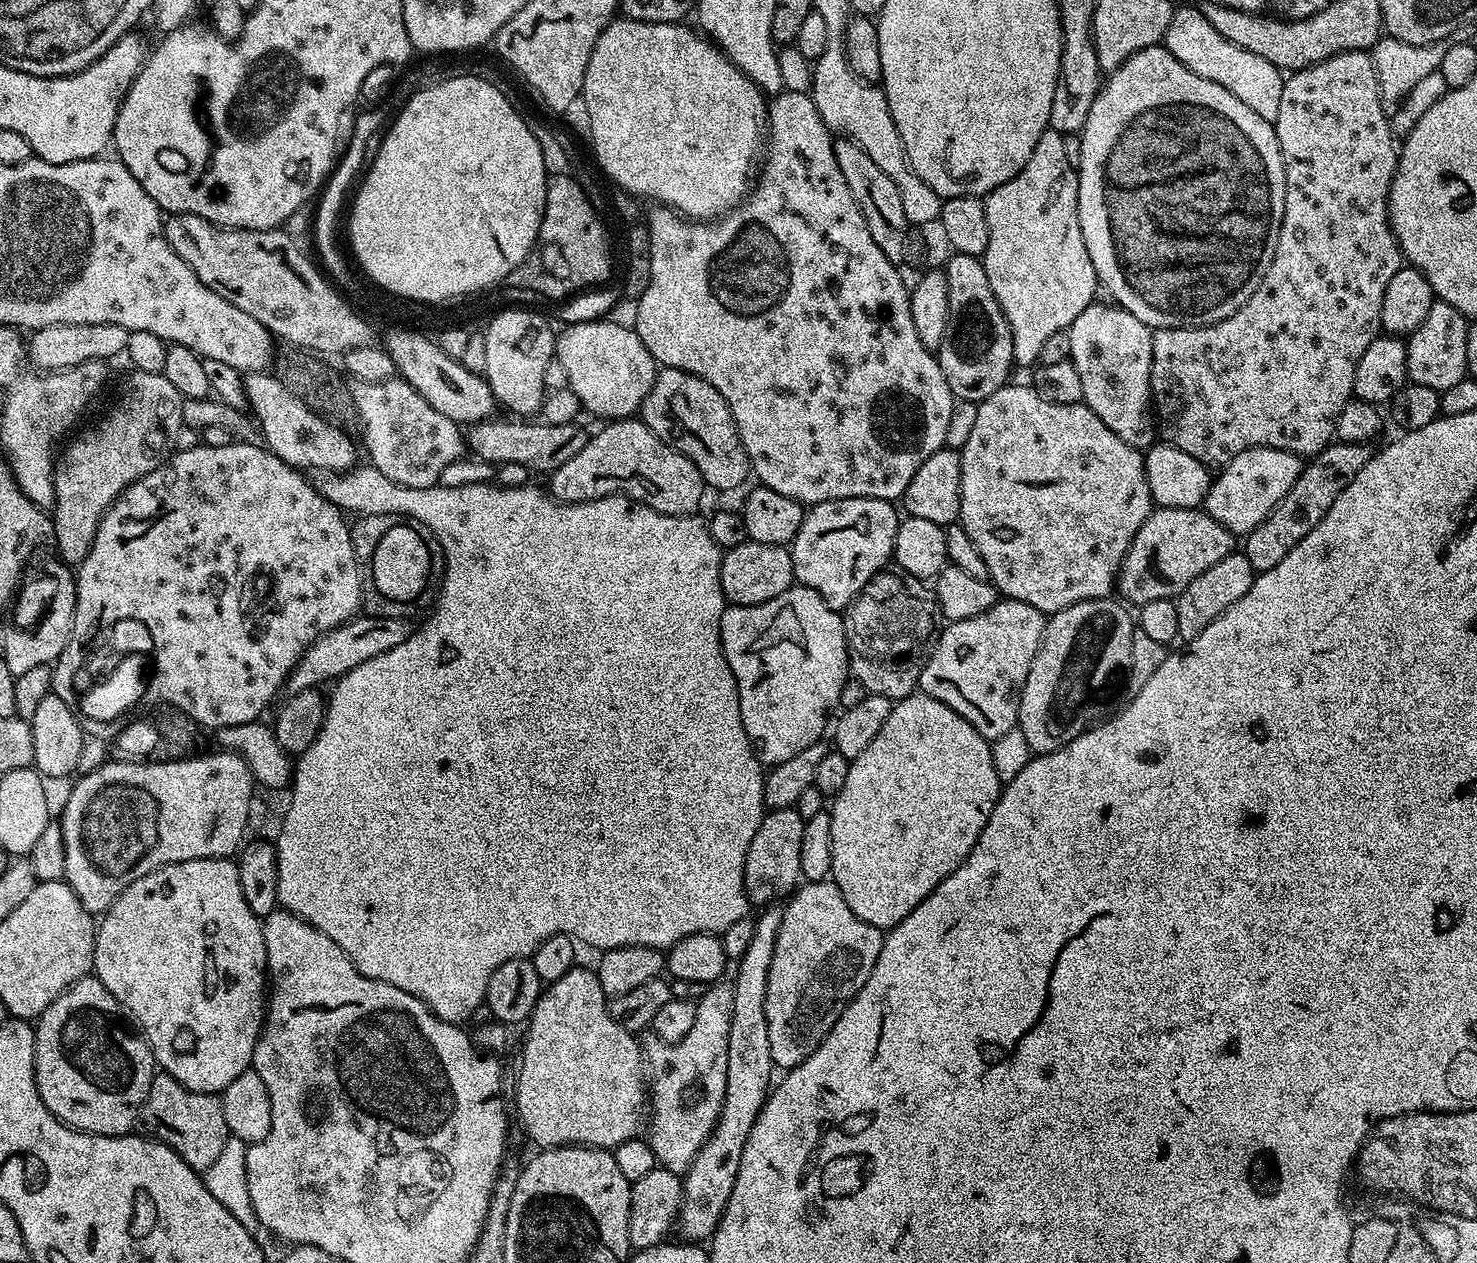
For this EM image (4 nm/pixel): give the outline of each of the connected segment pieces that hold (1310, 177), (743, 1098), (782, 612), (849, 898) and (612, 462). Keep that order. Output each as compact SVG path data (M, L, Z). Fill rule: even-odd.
M1367 51L1342 52L1316 65L1293 71L1284 81L1282 103L1274 127L1284 159L1284 213L1274 258L1258 290L1250 294L1239 310L1216 324L1204 324L1201 328L1158 328L1152 334L1150 382L1159 431L1167 443L1178 450L1186 450L1186 454L1209 466L1229 464L1235 456L1242 454L1242 450L1252 448L1252 442L1270 442L1270 448L1282 446L1282 450L1292 446L1292 453L1301 458L1304 458L1304 450L1310 450L1311 458L1333 443L1338 414L1342 414L1342 406L1353 399L1354 370L1358 358L1381 331L1380 315L1387 283L1402 267L1402 253L1388 225L1388 195L1396 173L1398 144L1392 141L1394 133L1390 116L1380 101L1380 87L1371 55Z
M768 906L754 920L754 938L750 946L738 957L736 980L732 986L732 1017L728 1031L726 1050L726 1094L722 1098L720 1113L712 1133L683 1173L684 1197L680 1199L678 1232L685 1241L704 1242L720 1225L726 1202L734 1190L738 1178L738 1166L742 1162L742 1150L746 1138L767 1102L773 1087L774 1065L770 1058L770 1030L766 1030L766 978L770 972L770 958L774 956L774 942L778 938L781 909Z
M793 586L778 594L778 598L770 598L770 602L725 607L720 641L738 686L742 726L761 764L780 765L822 740L824 727L826 732L830 724L828 711L839 705L842 686L850 678L844 617L837 609L830 607L814 590Z
M913 694L895 701L890 710L890 718L886 718L882 730L878 730L878 734L874 734L874 742L870 742L870 746L866 746L866 750L862 750L862 754L858 754L858 758L854 758L849 763L846 782L830 804L832 814L830 822L832 874L830 879L838 886L842 898L846 898L846 906L850 906L850 910L854 910L854 914L858 914L858 918L862 918L862 922L881 930L890 929L898 922L902 922L968 857L974 842L978 842L978 838L998 802L1001 791L1002 781L994 770L989 741L985 740L982 734L978 734L978 730L974 730L974 726L970 726L970 722L966 722L966 718L962 718L954 710L950 710L950 706L938 702L938 698L930 698L923 694Z
M625 418L613 420L603 425L604 429L600 433L593 435L570 458L570 462L562 462L550 474L552 480L546 484L547 491L561 504L577 504L587 500L597 500L603 496L629 496L631 500L636 500L640 504L650 506L667 516L686 516L697 511L700 499L706 493L704 479L700 476L700 471L696 469L688 457L683 456L676 448L672 448L662 438L658 438L639 418Z

